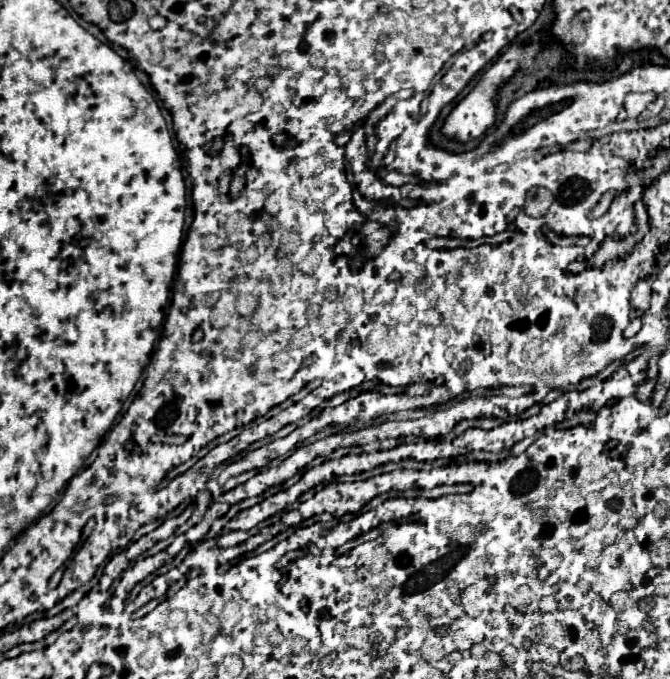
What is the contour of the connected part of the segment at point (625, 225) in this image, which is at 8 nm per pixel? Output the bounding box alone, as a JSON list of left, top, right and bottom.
[591,189,639,240]

